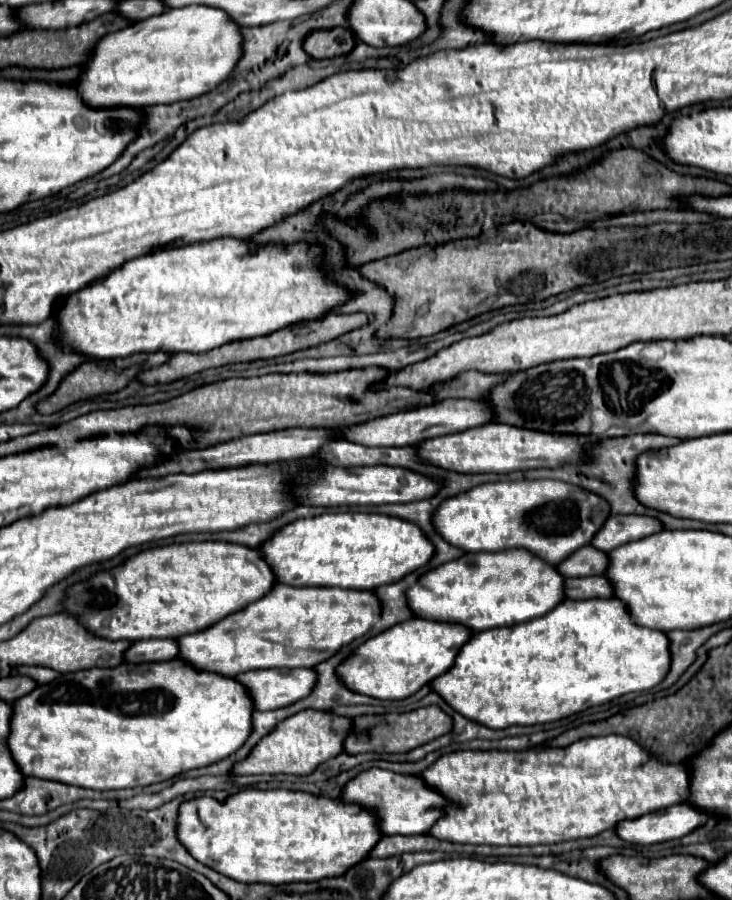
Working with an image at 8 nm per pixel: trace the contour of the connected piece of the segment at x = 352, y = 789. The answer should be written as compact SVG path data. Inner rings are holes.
M379 767L367 769L367 771L359 773L355 779L351 779L345 785L341 799L359 803L359 805L375 811L379 817L381 831L385 831L389 835L395 835L395 833L425 835L443 817L445 807L451 805L439 791L433 791L417 775L401 775L401 773L393 773L393 771L379 769Z

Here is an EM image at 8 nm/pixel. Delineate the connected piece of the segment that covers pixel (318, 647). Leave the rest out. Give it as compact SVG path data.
M275 583L271 591L259 601L247 605L241 611L235 611L215 625L181 635L177 639L179 653L177 657L189 663L199 671L213 671L223 677L235 677L237 673L251 669L297 669L297 667L315 667L321 661L335 655L345 643L351 643L365 635L381 615L381 603L371 591L351 591L351 589L333 589L333 587L291 587Z

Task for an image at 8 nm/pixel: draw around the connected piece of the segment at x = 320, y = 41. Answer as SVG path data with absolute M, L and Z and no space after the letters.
M333 27L333 29L319 29L311 31L303 39L303 49L313 59L327 59L347 55L355 45L355 39L347 27Z

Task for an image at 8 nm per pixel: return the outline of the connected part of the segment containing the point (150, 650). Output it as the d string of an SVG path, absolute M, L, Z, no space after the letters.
M175 639L135 641L123 655L125 663L153 663L175 659Z

